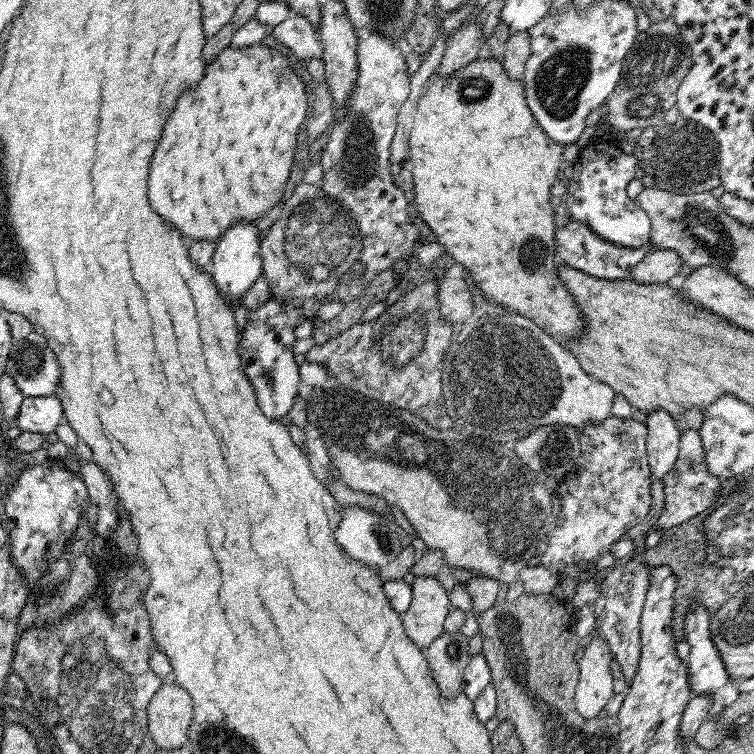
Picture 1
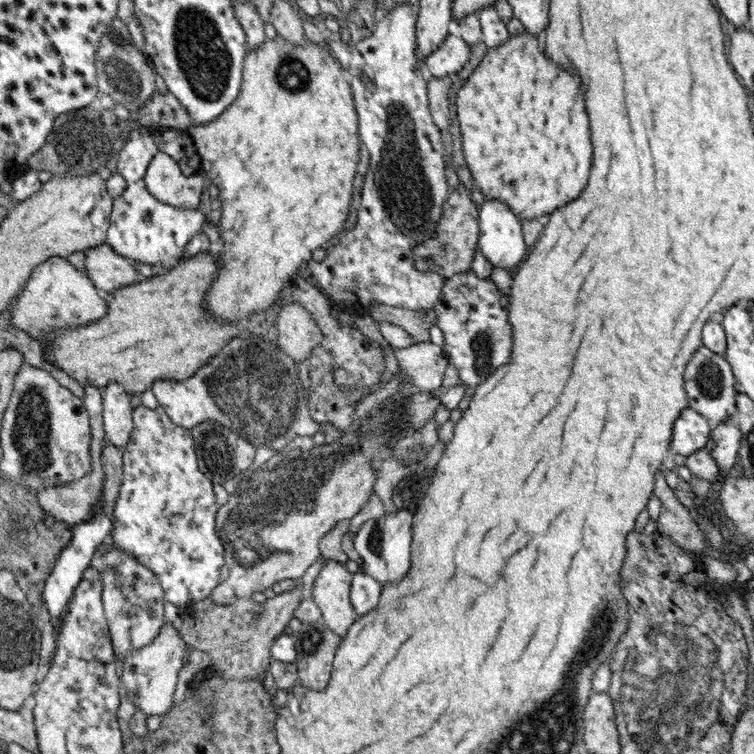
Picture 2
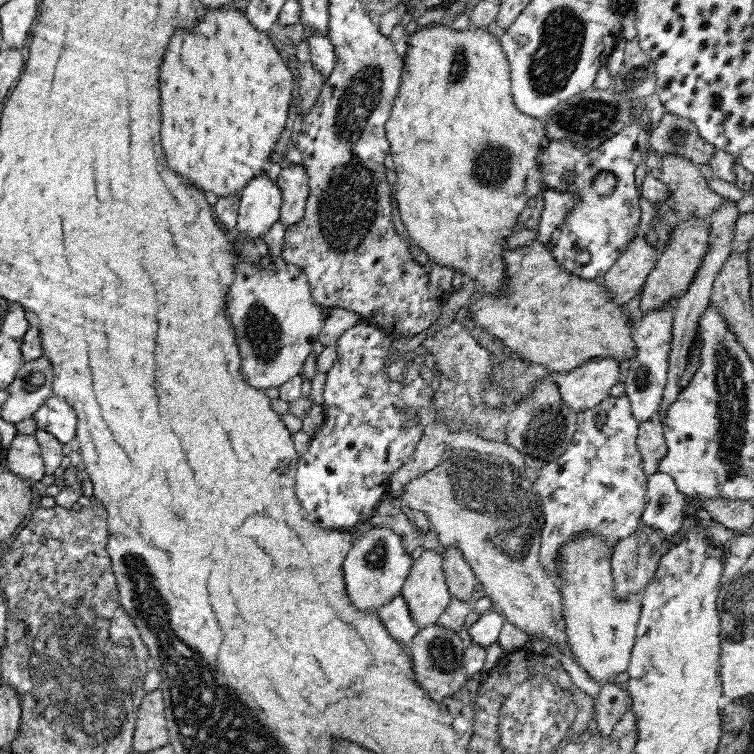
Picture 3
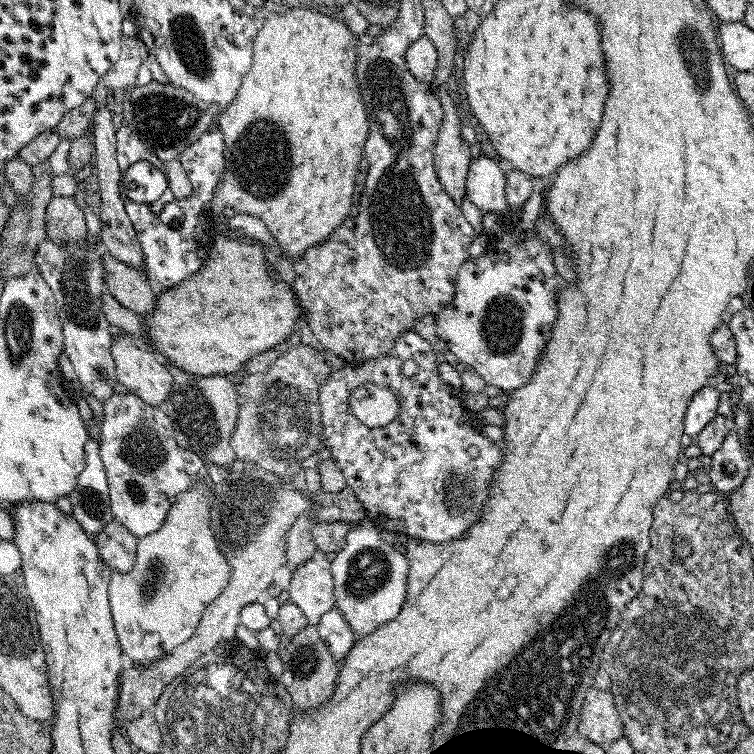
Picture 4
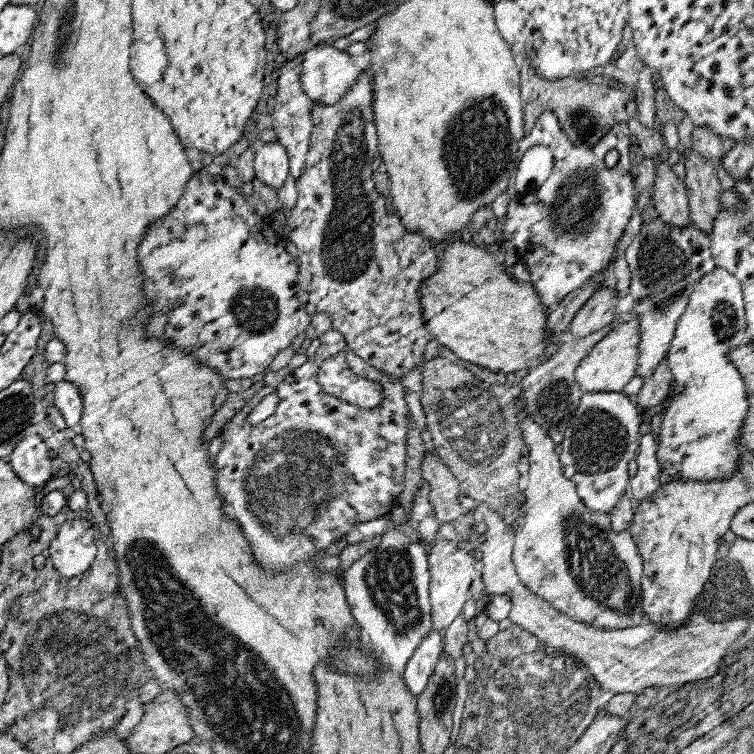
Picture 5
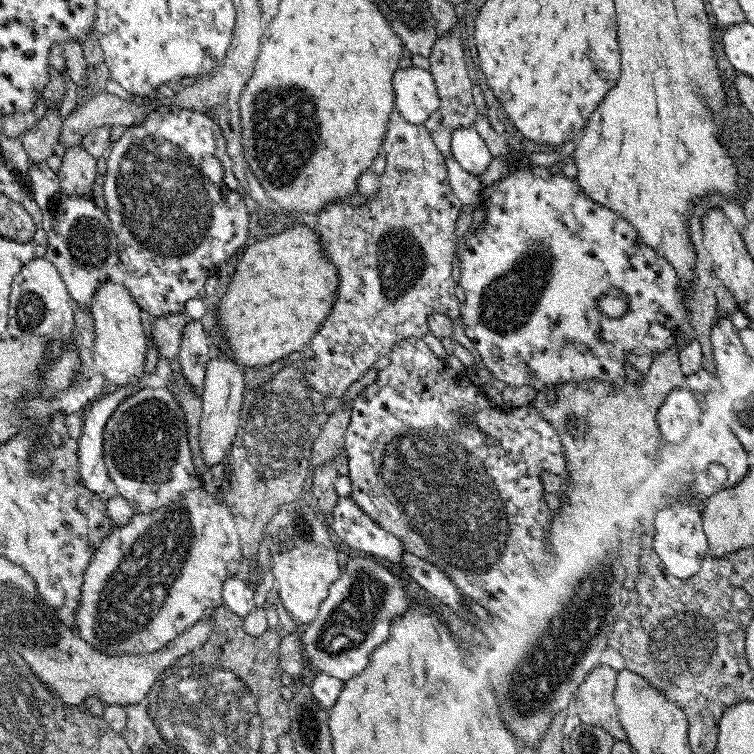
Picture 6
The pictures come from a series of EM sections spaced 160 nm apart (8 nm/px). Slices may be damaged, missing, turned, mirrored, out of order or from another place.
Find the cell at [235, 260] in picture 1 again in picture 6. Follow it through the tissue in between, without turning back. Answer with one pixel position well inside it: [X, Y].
[468, 149]

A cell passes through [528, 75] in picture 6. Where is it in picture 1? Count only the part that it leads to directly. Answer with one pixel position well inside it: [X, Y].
[225, 154]

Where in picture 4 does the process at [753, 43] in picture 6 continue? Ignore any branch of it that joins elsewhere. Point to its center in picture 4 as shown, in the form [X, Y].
[740, 46]

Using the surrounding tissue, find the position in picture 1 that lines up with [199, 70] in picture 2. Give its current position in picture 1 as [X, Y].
[571, 82]

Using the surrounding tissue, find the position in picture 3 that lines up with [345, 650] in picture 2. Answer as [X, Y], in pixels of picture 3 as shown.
[407, 646]

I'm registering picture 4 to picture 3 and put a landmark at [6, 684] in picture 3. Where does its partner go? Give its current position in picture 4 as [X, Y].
[748, 688]

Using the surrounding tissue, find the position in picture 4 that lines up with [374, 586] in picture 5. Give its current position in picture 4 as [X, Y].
[384, 581]

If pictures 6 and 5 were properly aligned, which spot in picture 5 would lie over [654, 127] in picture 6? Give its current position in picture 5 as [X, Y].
[97, 117]

